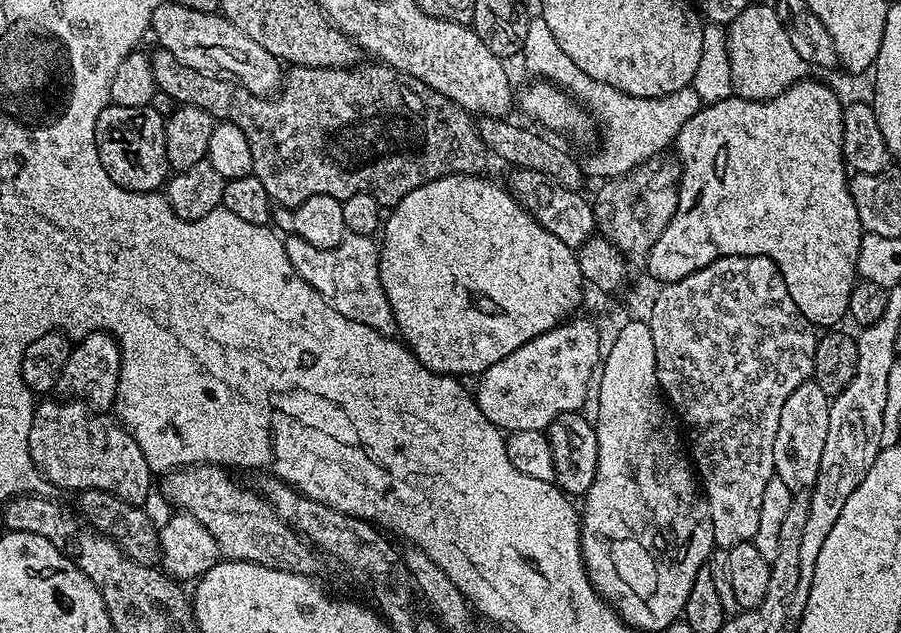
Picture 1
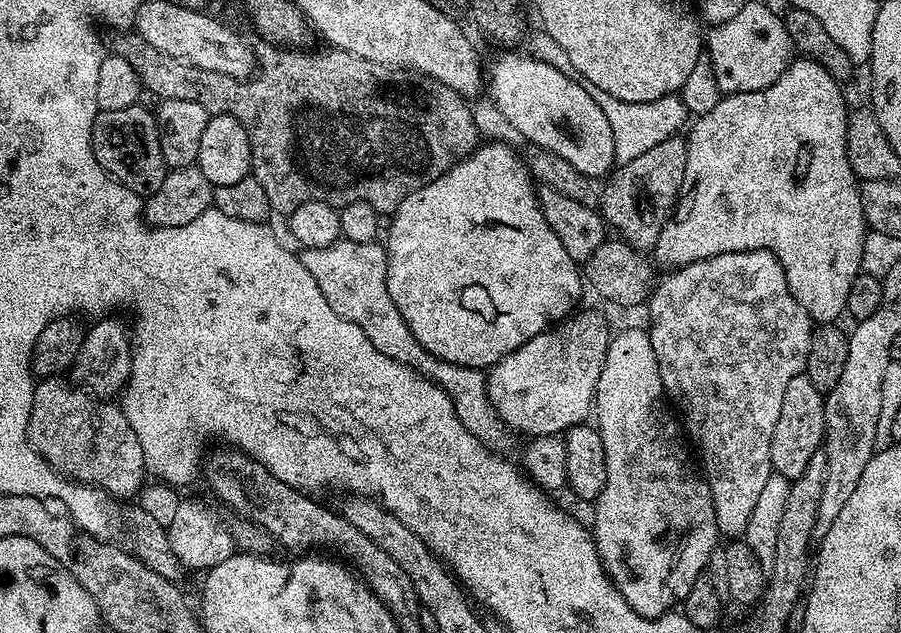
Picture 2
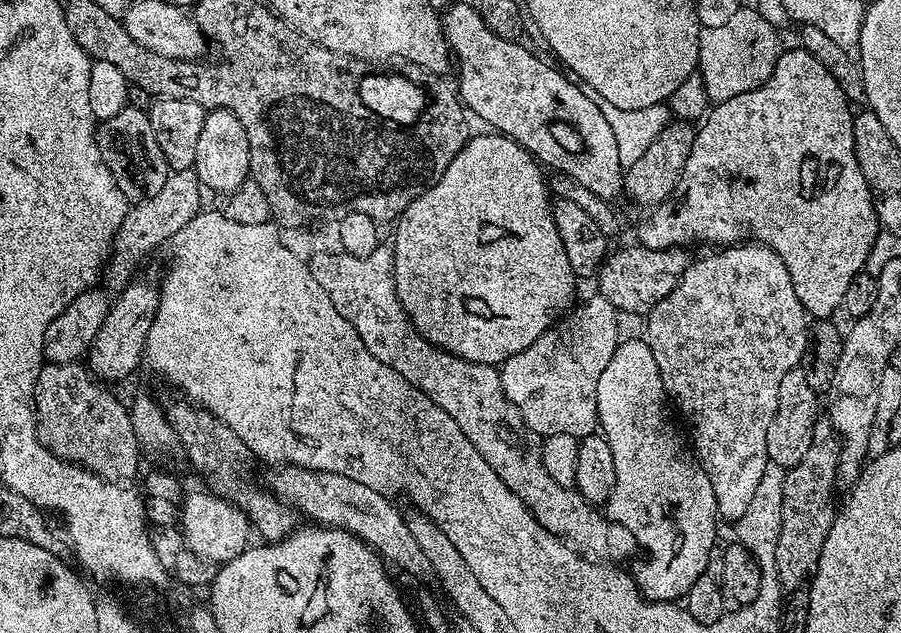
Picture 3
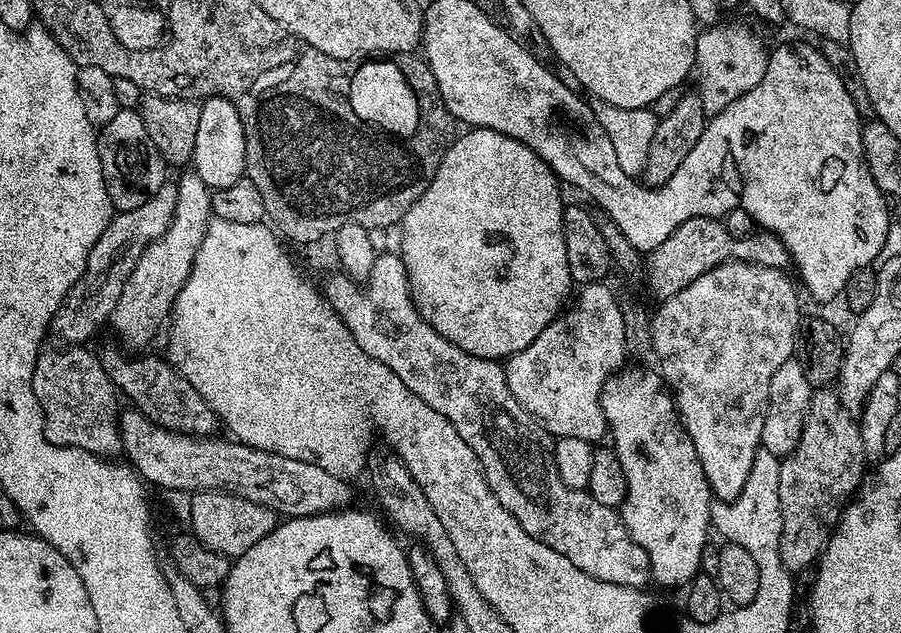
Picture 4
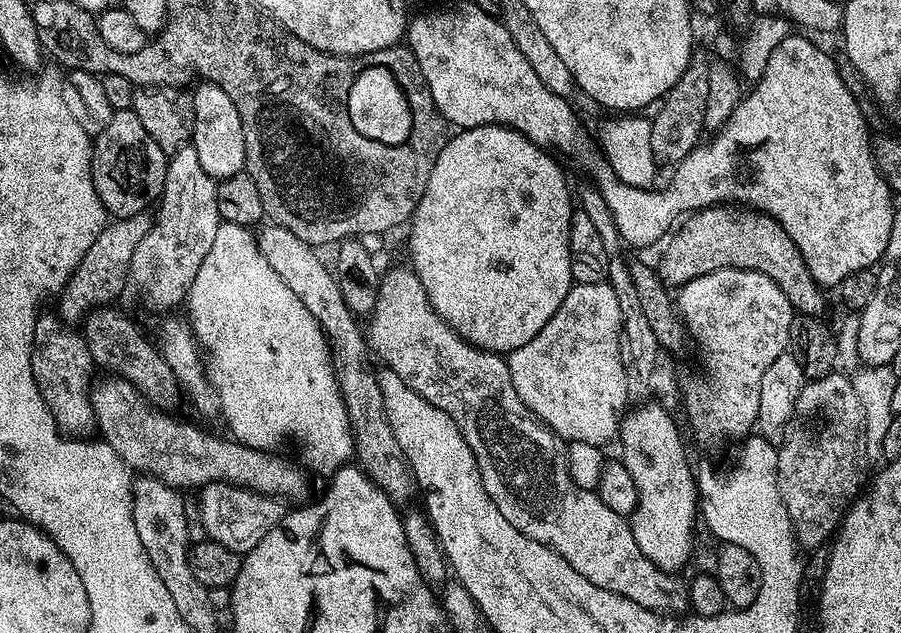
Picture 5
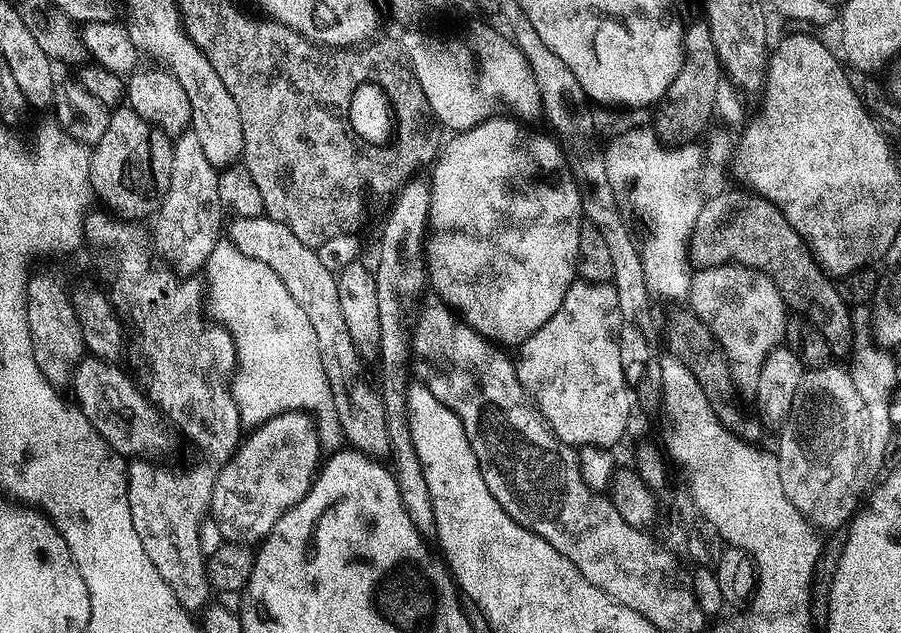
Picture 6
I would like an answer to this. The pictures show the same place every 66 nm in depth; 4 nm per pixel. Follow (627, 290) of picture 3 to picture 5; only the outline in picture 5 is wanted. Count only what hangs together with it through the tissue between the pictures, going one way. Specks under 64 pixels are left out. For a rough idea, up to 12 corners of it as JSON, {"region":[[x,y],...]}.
{"region":[[732,204],[691,213],[658,271],[682,286],[714,270],[766,274],[799,315],[825,289],[783,226]]}

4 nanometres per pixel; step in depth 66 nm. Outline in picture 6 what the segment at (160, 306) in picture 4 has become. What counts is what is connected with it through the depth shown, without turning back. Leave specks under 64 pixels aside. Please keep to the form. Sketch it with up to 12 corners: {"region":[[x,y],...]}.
{"region":[[189,130],[175,137],[154,252],[180,274],[221,239],[218,172]]}

